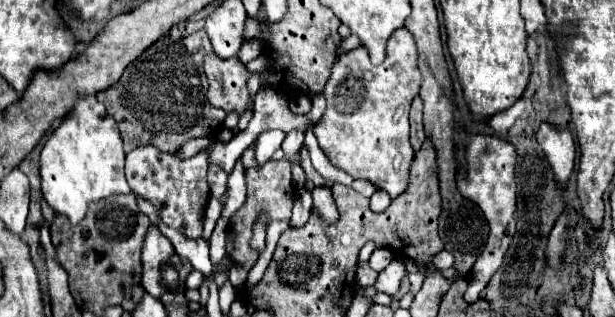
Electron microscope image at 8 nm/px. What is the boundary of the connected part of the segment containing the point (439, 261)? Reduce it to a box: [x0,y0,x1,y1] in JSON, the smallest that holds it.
[428,250,454,270]

